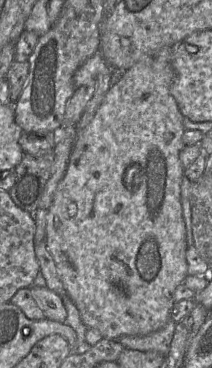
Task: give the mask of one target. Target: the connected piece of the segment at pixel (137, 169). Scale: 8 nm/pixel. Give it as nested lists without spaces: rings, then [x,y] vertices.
[[[163,47],[155,53],[143,56],[121,79],[112,85],[92,121],[79,133],[73,144],[65,174],[59,182],[53,201],[46,216],[46,246],[53,257],[58,276],[63,286],[77,306],[80,318],[87,328],[100,332],[109,340],[123,336],[146,336],[161,329],[169,320],[174,300],[175,288],[188,275],[186,262],[186,232],[181,205],[181,180],[184,168],[179,159],[182,136],[185,132],[184,116],[179,110],[170,88],[175,80],[171,65],[172,47]]]

